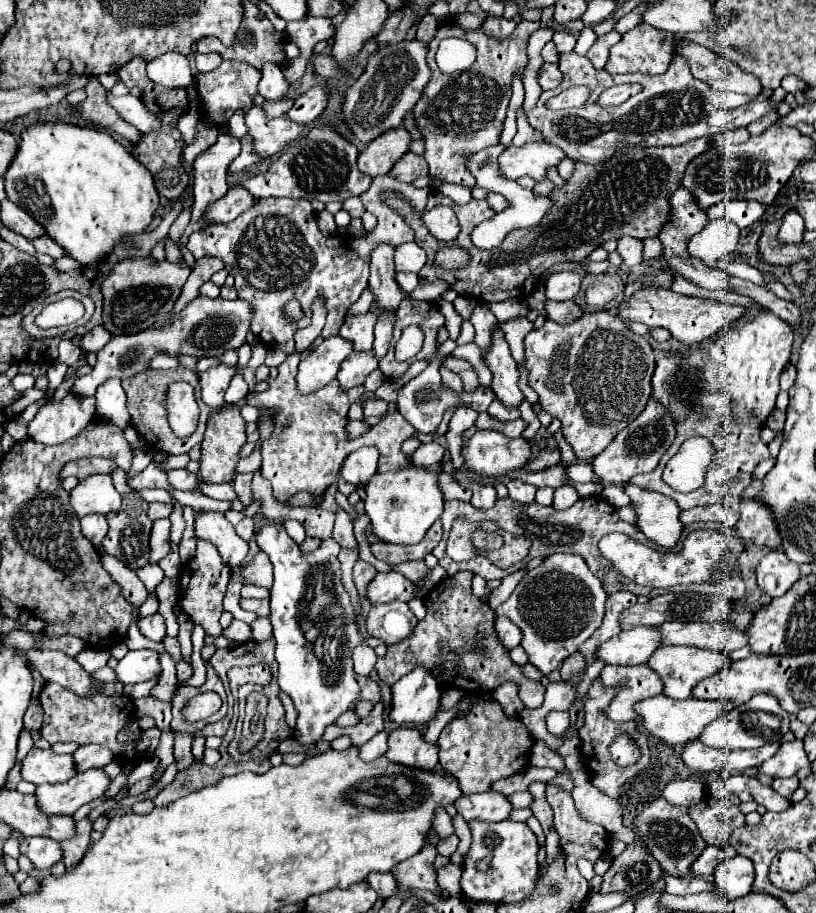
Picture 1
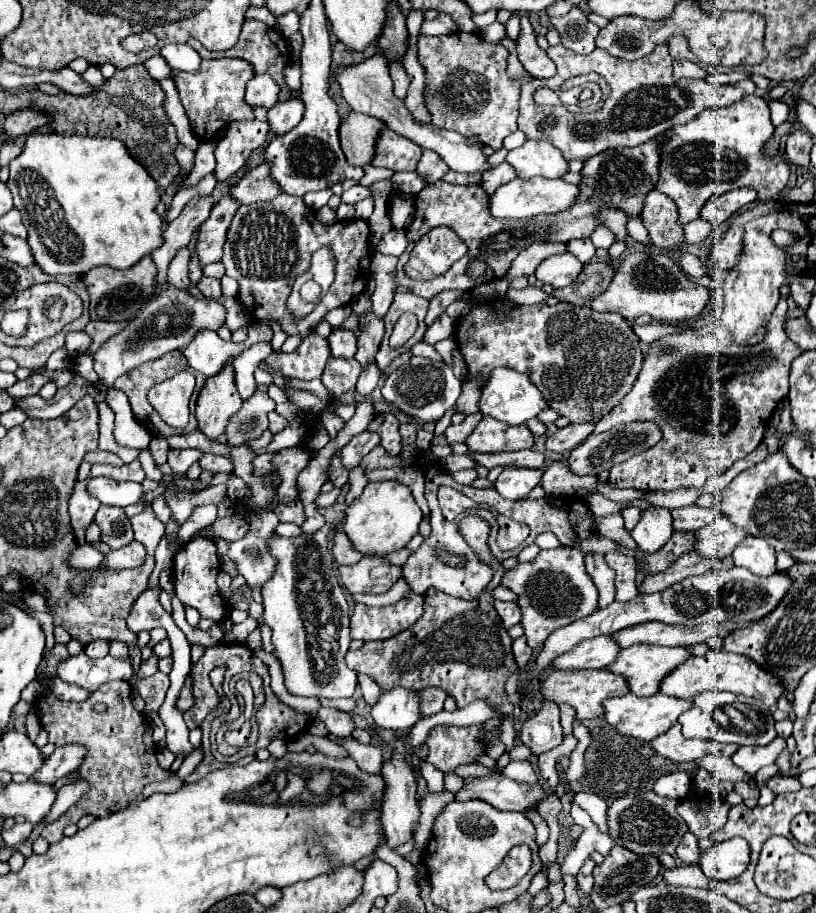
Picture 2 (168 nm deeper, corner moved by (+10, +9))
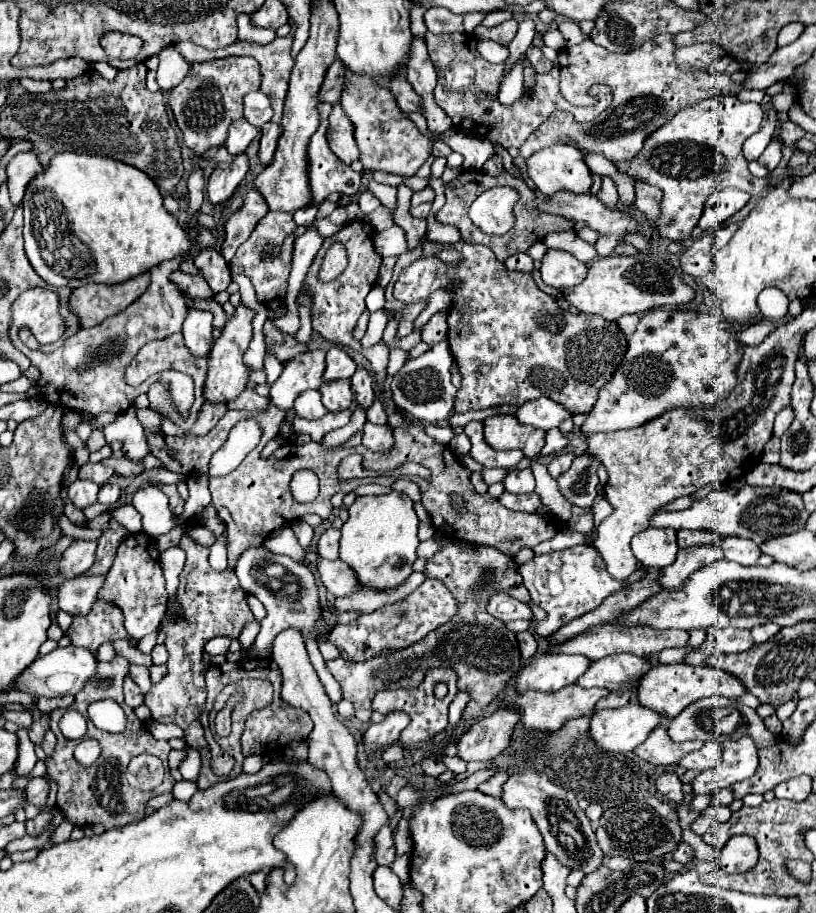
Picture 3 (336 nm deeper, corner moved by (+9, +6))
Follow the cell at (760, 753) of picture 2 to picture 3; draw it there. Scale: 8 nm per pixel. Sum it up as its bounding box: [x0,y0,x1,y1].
[691,736,759,796]

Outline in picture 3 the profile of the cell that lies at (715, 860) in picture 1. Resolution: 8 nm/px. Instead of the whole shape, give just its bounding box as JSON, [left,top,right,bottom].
[673,842,693,864]

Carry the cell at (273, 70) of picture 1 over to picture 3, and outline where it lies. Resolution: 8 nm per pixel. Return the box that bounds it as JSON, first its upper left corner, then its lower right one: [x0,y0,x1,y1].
[243,90,273,128]

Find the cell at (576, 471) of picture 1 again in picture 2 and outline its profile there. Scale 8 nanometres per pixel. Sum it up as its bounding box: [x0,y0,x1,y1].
[496,467,544,501]

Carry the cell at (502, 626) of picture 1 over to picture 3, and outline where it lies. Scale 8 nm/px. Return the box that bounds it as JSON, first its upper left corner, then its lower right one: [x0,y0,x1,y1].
[487,592,533,622]

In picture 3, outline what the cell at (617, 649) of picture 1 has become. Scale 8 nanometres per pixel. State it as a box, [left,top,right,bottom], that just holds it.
[513,654,589,694]

